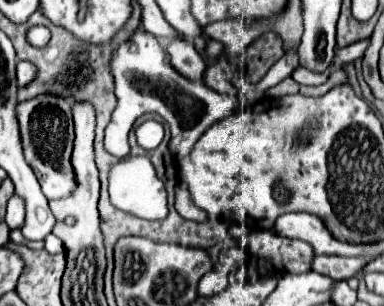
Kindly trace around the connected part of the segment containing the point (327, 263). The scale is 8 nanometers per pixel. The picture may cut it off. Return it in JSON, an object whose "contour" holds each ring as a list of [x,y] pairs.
{"contour":[[[316,256],[312,270],[318,270],[320,274],[330,276],[332,280],[348,280],[352,278],[358,270],[366,266],[364,256],[356,258],[342,258],[342,256]]]}

